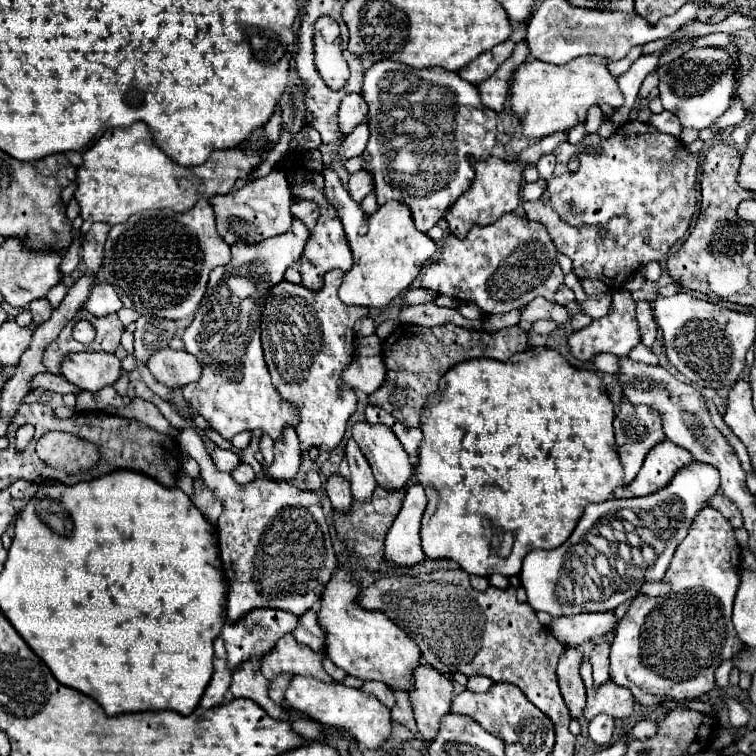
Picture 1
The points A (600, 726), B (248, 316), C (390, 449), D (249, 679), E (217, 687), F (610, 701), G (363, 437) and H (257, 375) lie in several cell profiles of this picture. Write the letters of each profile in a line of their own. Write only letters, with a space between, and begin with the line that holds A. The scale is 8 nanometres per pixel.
A
B H
C G
D
E
F

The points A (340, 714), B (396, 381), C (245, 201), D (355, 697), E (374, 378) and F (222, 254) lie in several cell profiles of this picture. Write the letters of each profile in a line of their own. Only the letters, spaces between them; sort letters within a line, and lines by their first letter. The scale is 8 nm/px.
A D
B
C
E
F

